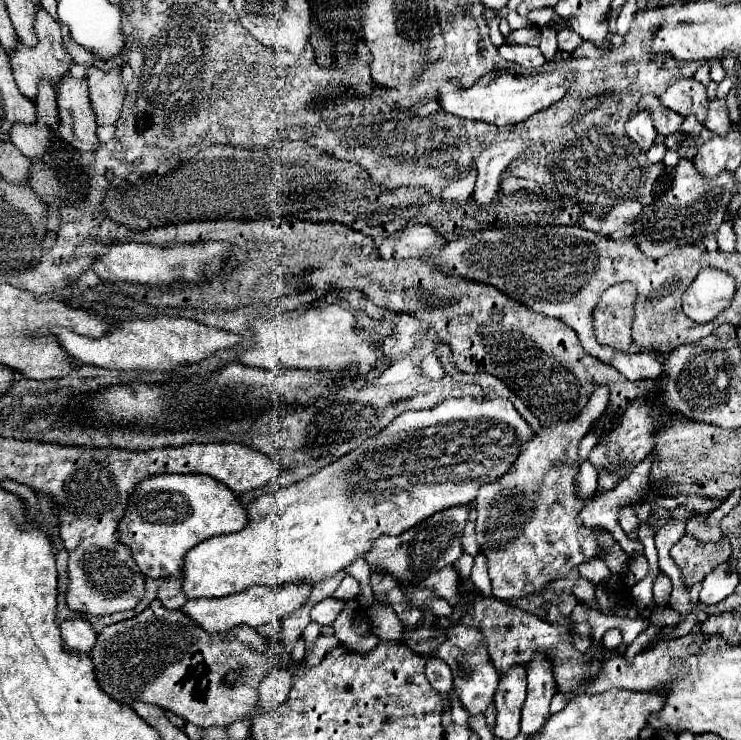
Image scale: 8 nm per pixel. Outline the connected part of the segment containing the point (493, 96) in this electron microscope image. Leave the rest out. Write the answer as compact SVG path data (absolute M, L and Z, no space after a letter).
M555 62L549 72L541 72L535 76L519 76L519 74L509 74L509 72L491 72L483 76L475 86L471 88L455 88L447 84L441 90L439 102L445 112L455 114L459 118L467 120L481 120L487 124L495 126L507 126L507 124L517 124L527 120L539 110L549 108L551 104L559 102L573 80L573 74L563 68L563 62Z

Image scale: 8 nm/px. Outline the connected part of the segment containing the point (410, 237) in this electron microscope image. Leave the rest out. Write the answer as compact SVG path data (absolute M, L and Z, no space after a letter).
M413 224L403 230L403 238L395 246L395 258L425 258L431 250L443 248L445 236L427 224Z

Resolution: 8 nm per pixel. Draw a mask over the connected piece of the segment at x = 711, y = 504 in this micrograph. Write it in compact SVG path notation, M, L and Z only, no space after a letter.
M691 496L687 498L687 506L693 511L705 512L720 506L725 499L711 499L703 498L698 496Z

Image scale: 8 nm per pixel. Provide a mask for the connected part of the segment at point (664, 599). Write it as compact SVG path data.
M660 572L657 575L657 578L655 578L653 585L653 597L655 604L658 606L667 605L672 589L670 578L666 574L663 574L663 572Z

